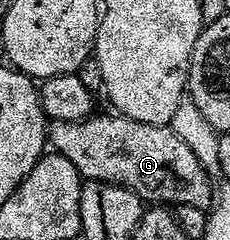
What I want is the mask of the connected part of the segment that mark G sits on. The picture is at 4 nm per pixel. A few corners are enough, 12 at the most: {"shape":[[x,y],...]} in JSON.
{"shape":[[119,113],[51,120],[81,177],[152,205],[211,208],[214,183],[171,126]]}

